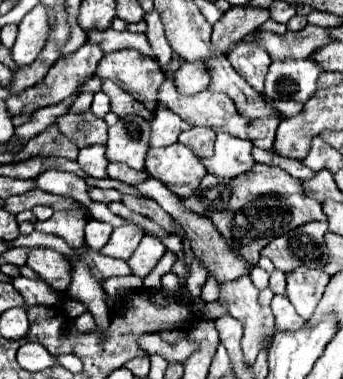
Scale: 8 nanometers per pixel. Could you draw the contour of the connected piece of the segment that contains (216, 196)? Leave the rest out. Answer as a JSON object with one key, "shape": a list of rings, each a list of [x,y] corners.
{"shape":[[[254,164],[254,168],[232,180],[220,180],[210,172],[202,178],[198,190],[204,198],[212,200],[208,218],[216,224],[224,240],[236,248],[250,264],[256,264],[260,250],[268,246],[276,236],[290,232],[310,220],[326,220],[320,202],[308,198],[300,186],[300,180],[292,178],[288,172],[268,164]]]}

